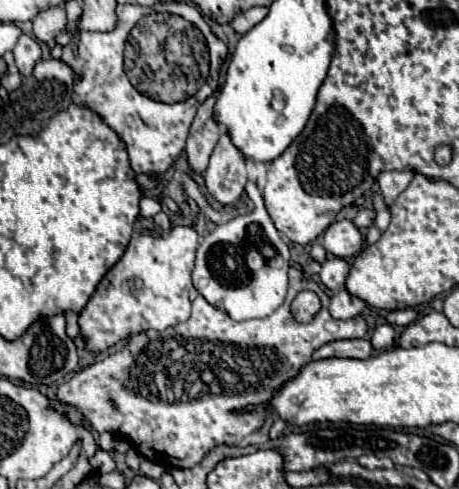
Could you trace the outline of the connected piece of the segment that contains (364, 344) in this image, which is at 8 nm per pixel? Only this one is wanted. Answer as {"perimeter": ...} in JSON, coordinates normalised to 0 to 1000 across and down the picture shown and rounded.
{"perimeter":[[[776,691],[776,695],[732,695],[715,699],[702,712],[684,720],[684,736],[702,732],[802,732],[810,724],[810,703],[797,691]]]}

